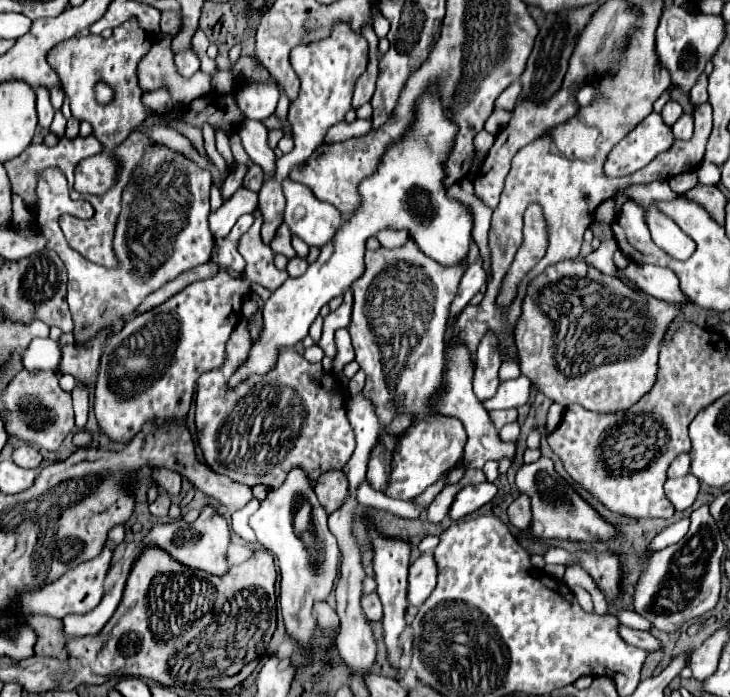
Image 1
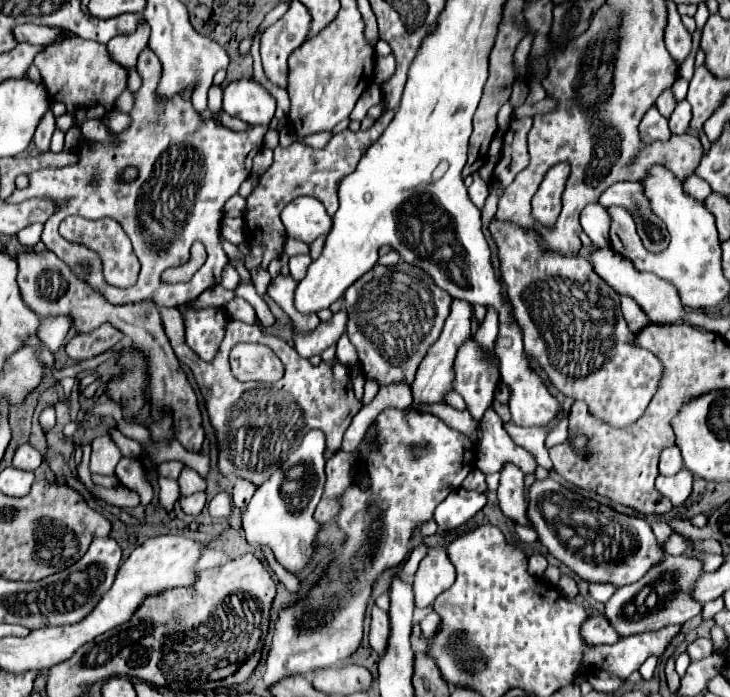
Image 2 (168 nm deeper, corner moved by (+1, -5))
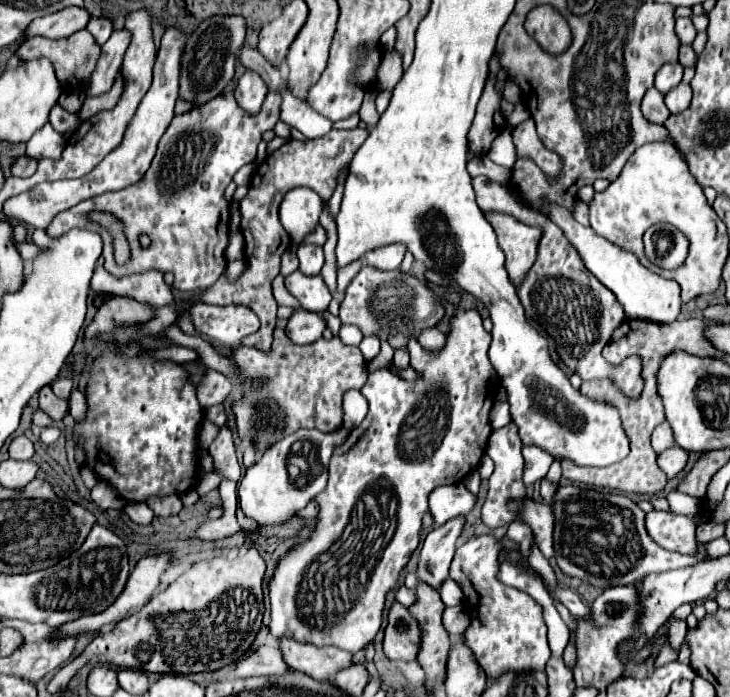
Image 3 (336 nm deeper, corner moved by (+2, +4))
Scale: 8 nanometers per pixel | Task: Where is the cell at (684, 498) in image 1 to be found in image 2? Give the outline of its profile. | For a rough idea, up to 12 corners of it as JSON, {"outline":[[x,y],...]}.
{"outline":[[682,470],[676,476],[658,476],[656,488],[682,506],[692,494],[694,476]]}

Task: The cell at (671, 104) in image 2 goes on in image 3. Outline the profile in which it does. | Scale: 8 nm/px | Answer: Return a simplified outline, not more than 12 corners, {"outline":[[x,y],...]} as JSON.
{"outline":[[663,63],[655,87],[665,93],[681,83],[683,65]]}

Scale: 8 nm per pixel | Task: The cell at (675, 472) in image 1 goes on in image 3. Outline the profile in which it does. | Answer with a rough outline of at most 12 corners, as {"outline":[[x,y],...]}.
{"outline":[[667,421],[653,431],[653,449],[661,453],[673,445],[673,431]]}

